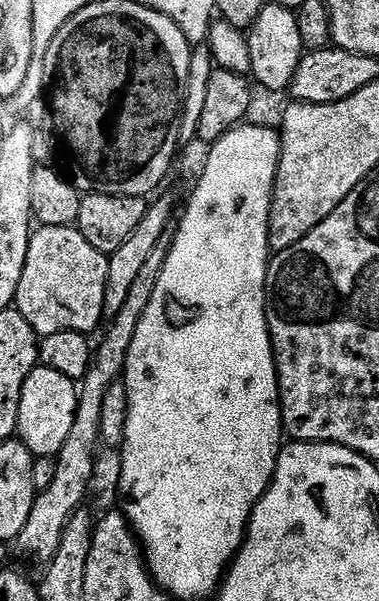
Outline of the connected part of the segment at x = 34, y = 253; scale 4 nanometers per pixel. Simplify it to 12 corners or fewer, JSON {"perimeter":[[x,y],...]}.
{"perimeter":[[73,225],[30,240],[16,309],[35,335],[93,335],[109,257]]}

